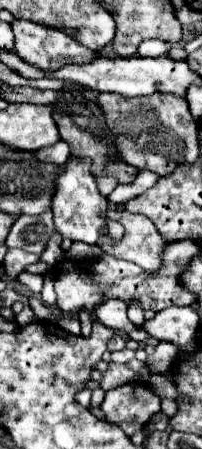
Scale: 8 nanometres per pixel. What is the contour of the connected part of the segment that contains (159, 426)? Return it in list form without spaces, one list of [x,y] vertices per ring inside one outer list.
[[[160,411],[151,418],[147,425],[145,425],[145,428],[149,429],[150,431],[162,431],[168,427],[168,424],[169,418]]]

